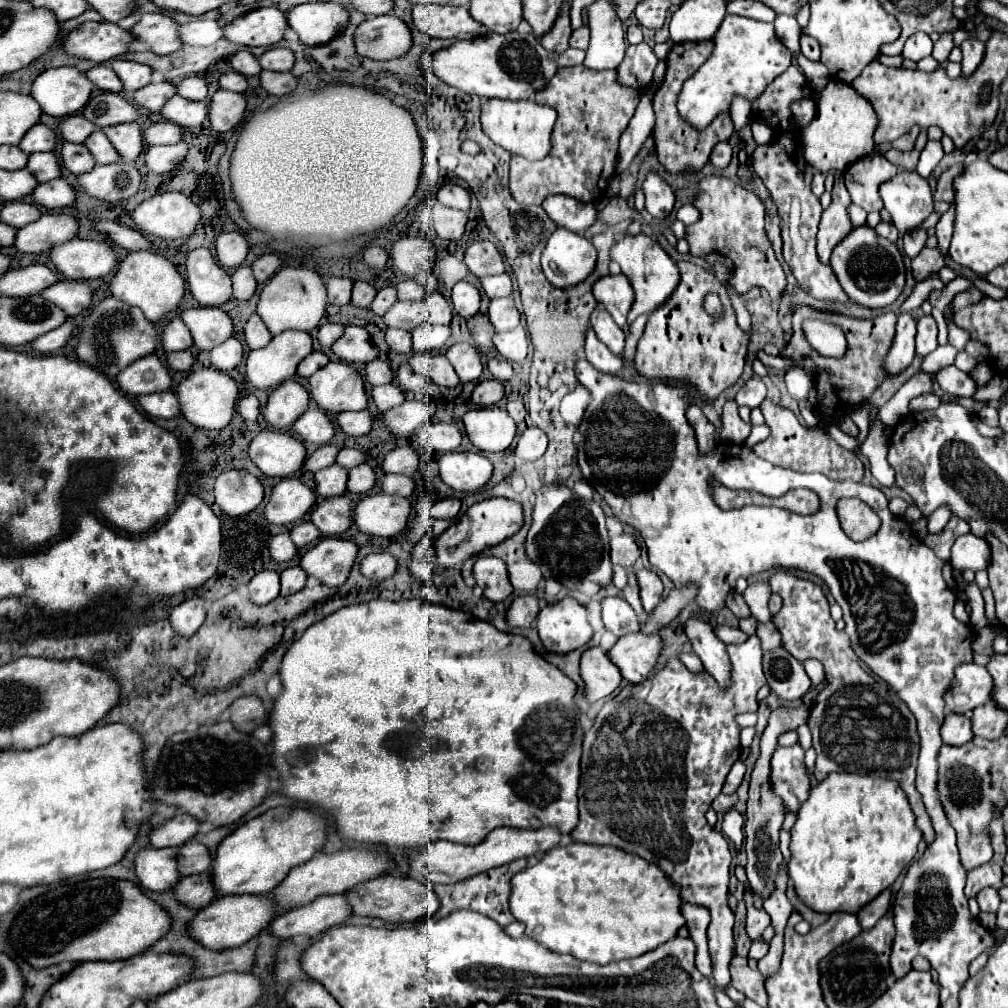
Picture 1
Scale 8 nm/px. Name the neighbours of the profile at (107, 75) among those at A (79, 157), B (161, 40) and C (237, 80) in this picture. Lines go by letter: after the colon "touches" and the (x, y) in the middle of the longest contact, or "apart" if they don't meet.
A: apart
B: apart
C: apart

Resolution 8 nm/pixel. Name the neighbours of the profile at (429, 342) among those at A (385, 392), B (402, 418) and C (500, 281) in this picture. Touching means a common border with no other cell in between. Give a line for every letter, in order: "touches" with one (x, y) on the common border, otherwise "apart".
A: apart
B: apart
C: apart

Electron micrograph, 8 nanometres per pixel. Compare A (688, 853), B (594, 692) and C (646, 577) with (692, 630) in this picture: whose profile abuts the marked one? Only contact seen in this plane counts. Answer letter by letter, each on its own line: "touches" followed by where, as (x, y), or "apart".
A: touches (729, 671)
B: apart
C: apart

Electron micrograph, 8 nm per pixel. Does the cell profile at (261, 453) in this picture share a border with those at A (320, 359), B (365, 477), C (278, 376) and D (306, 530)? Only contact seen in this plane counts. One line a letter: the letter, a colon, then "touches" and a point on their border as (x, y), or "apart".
A: apart
B: apart
C: apart
D: apart

